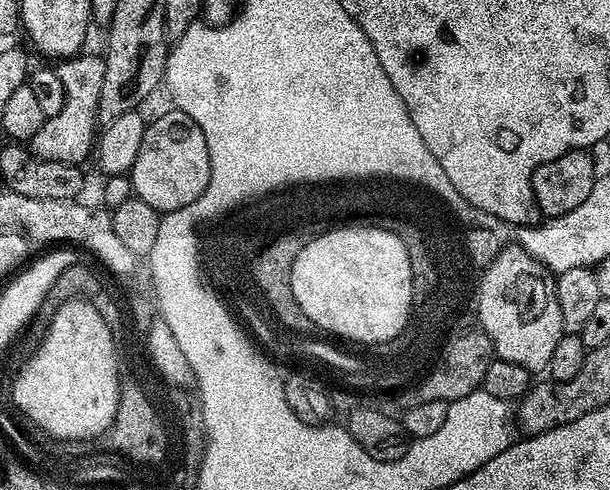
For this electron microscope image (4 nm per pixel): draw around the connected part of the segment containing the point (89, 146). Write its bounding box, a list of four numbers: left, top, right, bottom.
[30,54,106,165]

